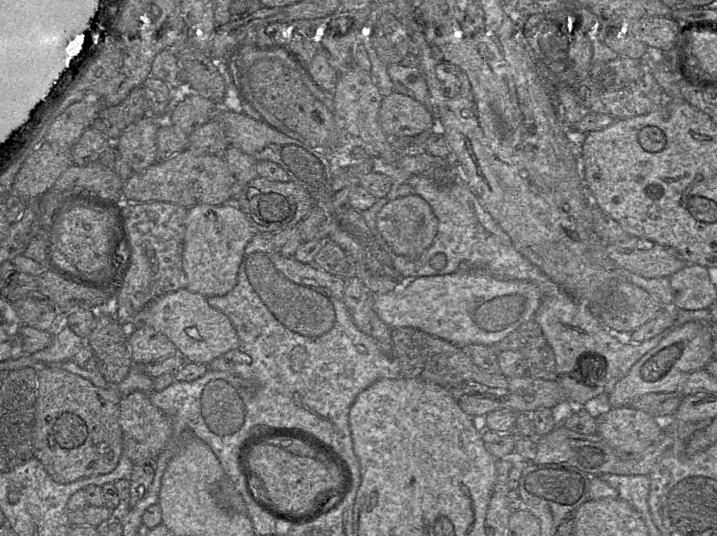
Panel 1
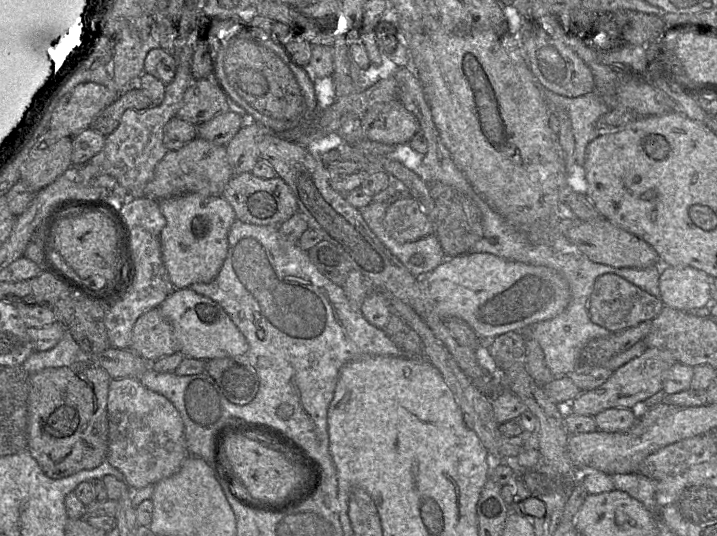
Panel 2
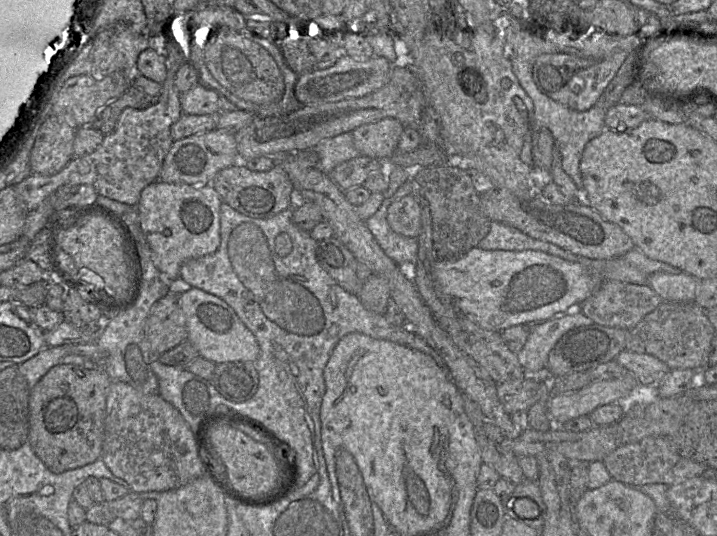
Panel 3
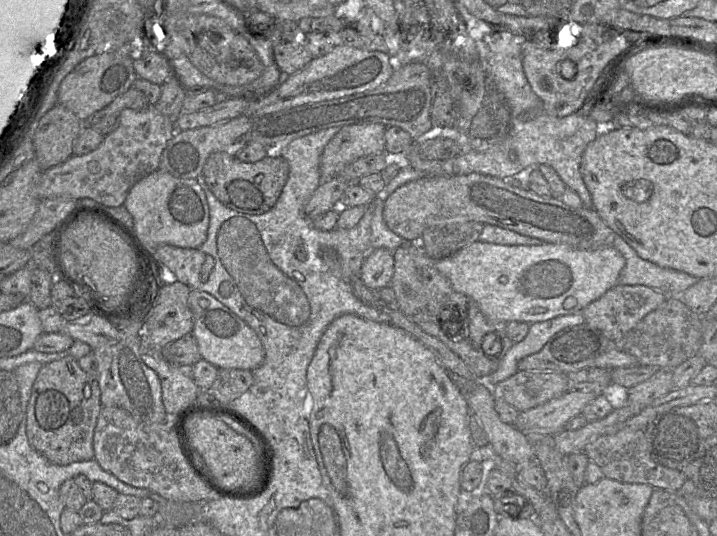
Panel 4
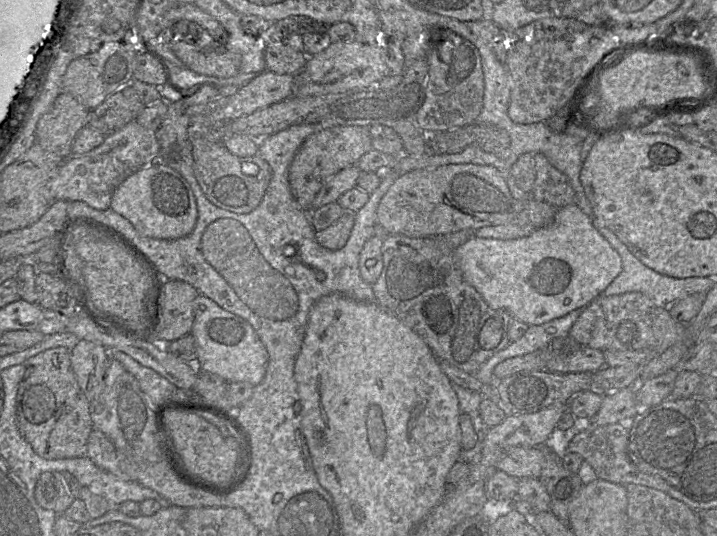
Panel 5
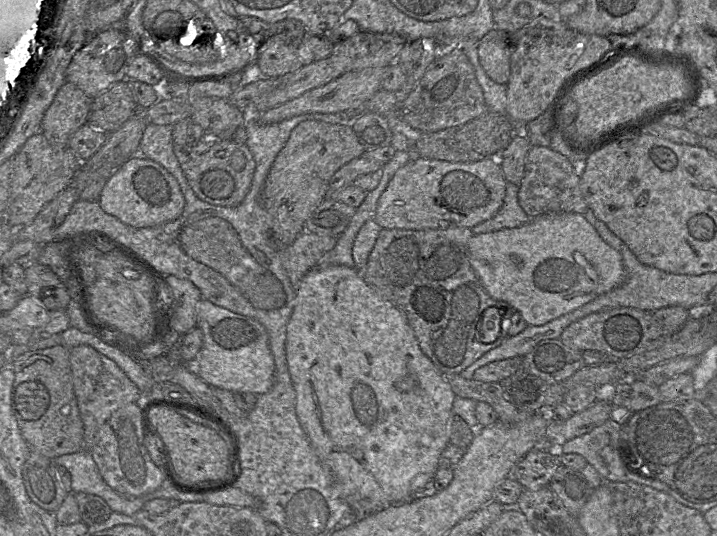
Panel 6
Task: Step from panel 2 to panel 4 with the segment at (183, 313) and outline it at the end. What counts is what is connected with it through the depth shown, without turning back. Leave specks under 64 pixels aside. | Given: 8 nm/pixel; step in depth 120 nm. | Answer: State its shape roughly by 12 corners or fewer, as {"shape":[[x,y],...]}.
{"shape":[[191,290],[201,358],[255,370],[265,351],[255,331],[207,292]]}

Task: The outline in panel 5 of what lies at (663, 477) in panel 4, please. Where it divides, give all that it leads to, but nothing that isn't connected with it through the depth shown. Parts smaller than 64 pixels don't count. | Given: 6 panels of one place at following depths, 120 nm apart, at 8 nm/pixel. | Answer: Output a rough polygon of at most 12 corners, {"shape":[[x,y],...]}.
{"shape":[[629,422],[583,429],[569,444],[601,480],[670,493],[627,454]]}

